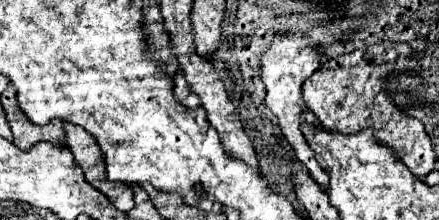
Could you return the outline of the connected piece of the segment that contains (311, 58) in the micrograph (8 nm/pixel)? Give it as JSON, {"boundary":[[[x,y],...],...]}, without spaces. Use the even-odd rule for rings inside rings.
{"boundary":[[[277,34],[273,36],[273,42],[269,46],[269,50],[263,54],[261,58],[261,78],[263,78],[263,84],[267,88],[267,98],[265,98],[265,104],[267,108],[277,116],[279,120],[279,126],[281,126],[281,132],[283,136],[287,138],[287,142],[291,144],[297,160],[301,164],[305,164],[305,168],[309,170],[311,178],[323,188],[323,192],[327,192],[327,184],[329,184],[329,176],[323,168],[319,168],[317,160],[315,160],[315,154],[313,150],[309,148],[303,132],[301,132],[301,126],[303,124],[313,124],[313,126],[321,126],[317,116],[303,108],[303,96],[301,96],[301,84],[323,64],[323,54],[317,50],[317,48],[311,48],[307,38],[301,36],[301,34]]]}

